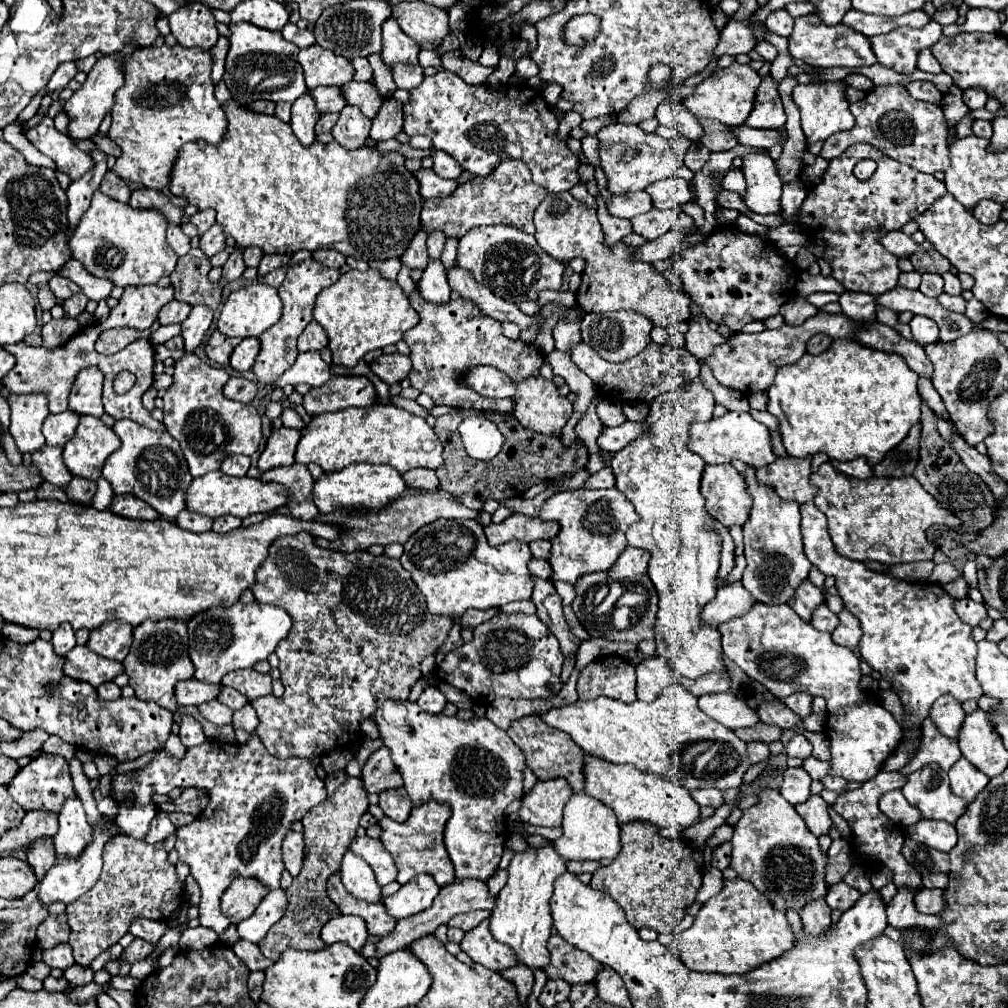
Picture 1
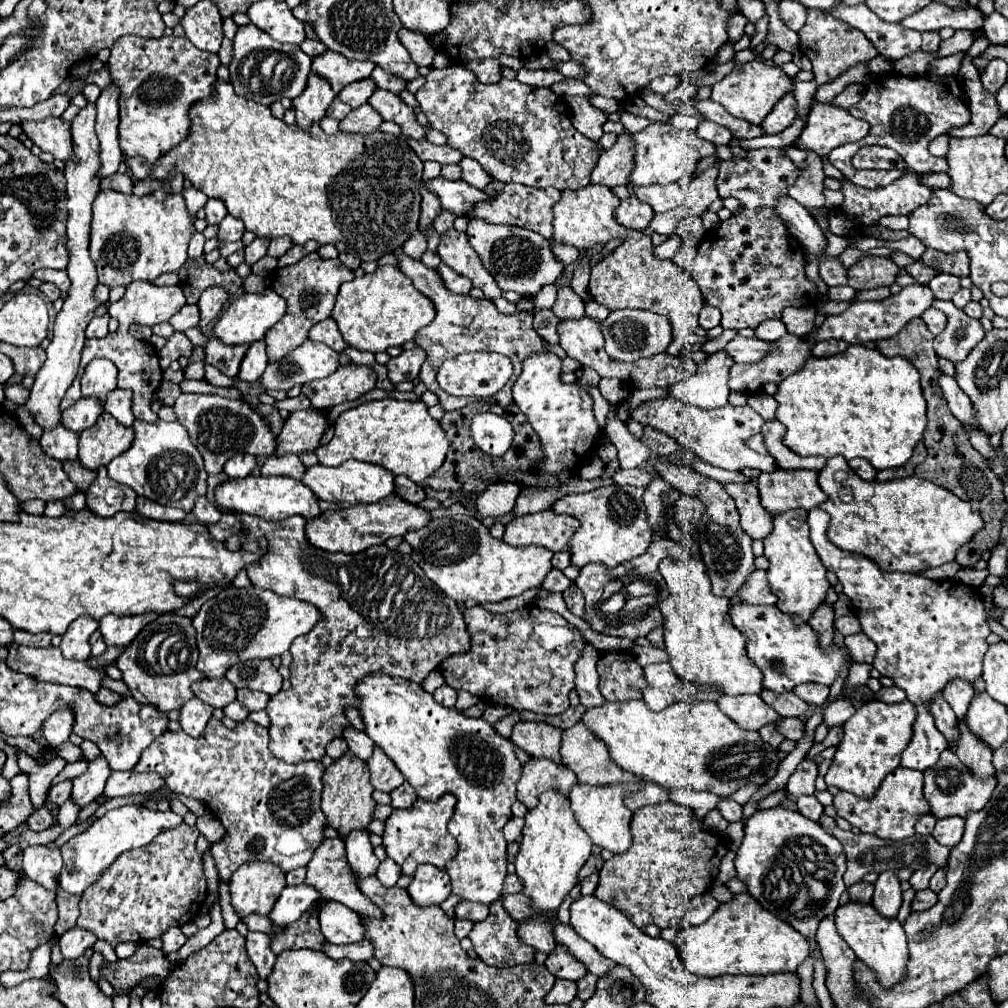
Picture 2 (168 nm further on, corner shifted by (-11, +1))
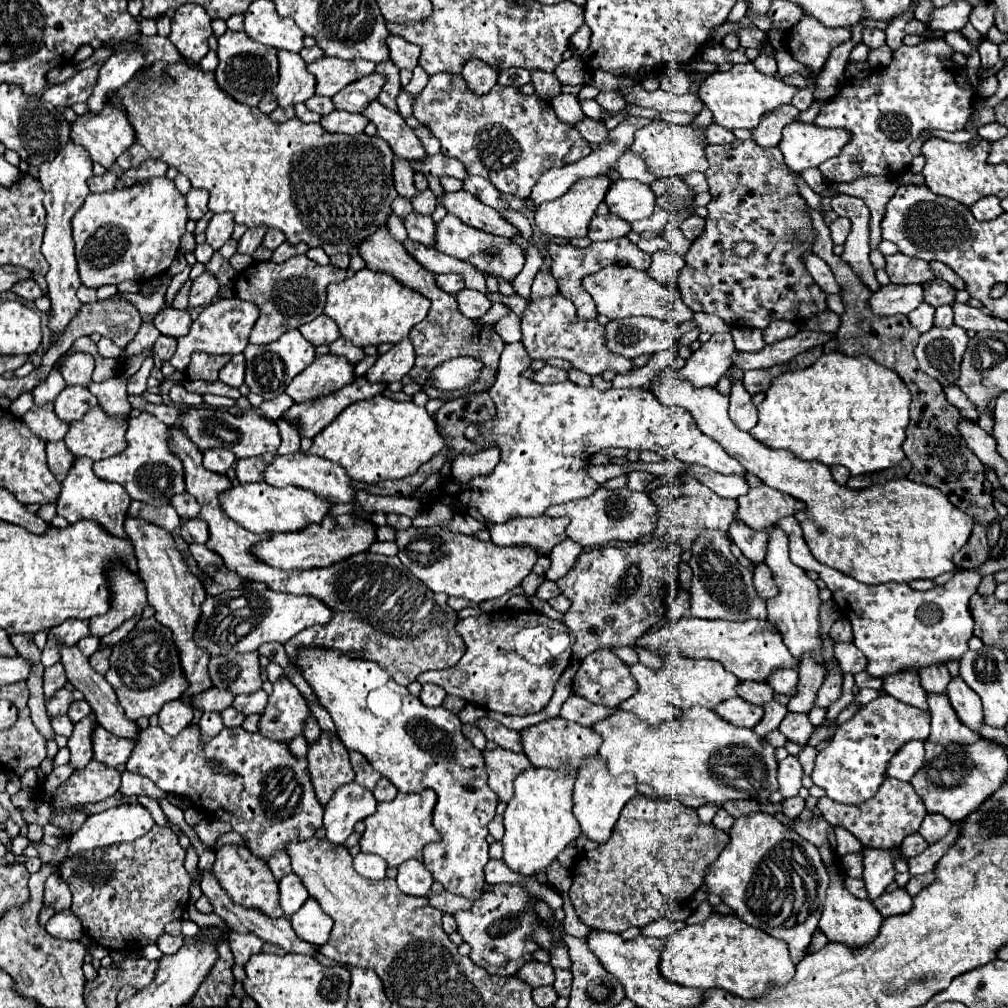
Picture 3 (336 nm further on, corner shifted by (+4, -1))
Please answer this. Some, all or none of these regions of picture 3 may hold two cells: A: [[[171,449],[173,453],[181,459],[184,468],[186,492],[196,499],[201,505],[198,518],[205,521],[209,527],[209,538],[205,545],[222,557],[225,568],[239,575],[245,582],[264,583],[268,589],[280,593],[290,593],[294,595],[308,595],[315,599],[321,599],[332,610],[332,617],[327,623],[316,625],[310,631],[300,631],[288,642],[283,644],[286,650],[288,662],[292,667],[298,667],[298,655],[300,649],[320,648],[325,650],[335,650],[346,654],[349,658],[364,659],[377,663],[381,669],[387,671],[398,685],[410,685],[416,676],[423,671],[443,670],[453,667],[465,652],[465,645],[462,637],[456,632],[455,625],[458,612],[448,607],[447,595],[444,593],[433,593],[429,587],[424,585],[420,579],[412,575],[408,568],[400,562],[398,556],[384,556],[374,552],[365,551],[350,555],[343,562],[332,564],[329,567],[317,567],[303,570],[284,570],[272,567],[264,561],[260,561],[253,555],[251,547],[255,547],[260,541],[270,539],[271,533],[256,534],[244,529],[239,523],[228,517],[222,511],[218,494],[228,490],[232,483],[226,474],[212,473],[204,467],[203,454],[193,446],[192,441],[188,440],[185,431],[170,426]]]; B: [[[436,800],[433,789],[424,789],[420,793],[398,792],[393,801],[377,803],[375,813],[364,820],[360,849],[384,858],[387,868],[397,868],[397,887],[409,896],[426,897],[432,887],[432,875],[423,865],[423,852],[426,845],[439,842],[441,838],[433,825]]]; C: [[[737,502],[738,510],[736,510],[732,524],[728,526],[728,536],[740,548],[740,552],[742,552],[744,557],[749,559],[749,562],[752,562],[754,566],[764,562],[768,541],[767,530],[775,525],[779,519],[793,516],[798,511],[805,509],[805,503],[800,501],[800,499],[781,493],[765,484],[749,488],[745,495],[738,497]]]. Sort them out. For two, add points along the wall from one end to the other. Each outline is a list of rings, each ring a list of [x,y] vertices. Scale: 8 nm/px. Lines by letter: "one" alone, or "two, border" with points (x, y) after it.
A: one
B: two, border (422, 862), (415, 858), (409, 858), (396, 867)
C: two, border (735, 518), (739, 518), (753, 529), (766, 530)

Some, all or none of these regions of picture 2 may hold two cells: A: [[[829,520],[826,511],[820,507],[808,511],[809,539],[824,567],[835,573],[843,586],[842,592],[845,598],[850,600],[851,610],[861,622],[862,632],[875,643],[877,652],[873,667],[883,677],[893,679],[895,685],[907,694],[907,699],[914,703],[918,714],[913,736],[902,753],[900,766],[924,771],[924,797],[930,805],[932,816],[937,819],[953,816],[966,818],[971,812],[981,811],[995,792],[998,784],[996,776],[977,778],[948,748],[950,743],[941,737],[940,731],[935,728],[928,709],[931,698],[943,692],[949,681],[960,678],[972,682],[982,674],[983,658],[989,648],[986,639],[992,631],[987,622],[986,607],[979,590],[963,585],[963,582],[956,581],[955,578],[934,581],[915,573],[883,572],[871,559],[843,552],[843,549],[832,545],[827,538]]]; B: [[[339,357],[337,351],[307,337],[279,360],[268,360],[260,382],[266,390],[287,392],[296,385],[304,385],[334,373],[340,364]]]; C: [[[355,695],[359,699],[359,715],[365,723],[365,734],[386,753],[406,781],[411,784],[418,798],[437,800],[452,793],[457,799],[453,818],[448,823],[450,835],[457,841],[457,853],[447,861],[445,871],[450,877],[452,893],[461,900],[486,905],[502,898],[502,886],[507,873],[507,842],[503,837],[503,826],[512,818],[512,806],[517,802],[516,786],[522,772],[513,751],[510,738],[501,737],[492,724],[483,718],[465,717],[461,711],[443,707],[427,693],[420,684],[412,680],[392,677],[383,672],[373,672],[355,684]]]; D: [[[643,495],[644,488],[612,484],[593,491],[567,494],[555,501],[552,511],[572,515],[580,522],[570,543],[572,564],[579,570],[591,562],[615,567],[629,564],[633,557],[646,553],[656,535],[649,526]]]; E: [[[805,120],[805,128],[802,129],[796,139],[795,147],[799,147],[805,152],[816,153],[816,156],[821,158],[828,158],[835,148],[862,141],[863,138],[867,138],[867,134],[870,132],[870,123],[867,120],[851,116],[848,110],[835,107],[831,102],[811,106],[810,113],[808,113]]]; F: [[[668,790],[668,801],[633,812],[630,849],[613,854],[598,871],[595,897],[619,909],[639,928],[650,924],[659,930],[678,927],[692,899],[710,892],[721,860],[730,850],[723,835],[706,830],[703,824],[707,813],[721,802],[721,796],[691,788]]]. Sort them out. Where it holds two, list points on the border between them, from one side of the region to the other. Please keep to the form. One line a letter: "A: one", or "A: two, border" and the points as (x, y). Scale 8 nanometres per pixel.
A: two, border (947, 748), (940, 753), (936, 761), (924, 772)
B: one
C: one
D: one
E: one
F: two, border (668, 800), (685, 804), (702, 820)

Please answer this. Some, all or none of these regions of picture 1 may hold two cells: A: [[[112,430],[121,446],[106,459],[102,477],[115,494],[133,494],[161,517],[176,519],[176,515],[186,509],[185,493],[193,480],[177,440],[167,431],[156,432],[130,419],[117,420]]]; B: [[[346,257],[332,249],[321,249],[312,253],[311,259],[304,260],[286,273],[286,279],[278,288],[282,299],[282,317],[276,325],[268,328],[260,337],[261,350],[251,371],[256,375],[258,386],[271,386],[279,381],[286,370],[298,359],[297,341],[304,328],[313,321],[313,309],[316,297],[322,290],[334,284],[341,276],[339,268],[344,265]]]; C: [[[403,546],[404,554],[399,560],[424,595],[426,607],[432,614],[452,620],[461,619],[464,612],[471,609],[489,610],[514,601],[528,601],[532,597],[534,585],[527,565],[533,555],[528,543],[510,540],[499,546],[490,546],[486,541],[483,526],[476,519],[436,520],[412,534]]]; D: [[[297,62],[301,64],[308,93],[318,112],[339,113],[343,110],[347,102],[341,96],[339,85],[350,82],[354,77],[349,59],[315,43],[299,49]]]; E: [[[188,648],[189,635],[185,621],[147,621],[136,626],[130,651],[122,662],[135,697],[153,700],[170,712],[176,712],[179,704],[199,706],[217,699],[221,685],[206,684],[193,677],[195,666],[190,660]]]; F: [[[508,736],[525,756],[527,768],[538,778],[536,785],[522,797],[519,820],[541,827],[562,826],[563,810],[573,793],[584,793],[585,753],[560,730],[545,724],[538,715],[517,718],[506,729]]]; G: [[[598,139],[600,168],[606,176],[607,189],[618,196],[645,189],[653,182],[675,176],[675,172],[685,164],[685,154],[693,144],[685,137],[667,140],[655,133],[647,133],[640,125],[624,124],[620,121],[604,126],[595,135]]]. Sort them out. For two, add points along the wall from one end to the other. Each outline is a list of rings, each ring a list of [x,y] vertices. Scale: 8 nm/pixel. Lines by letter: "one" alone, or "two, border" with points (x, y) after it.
A: one
B: two, border (311, 259), (315, 259), (326, 267), (338, 270)
C: one
D: two, border (338, 86), (334, 84), (320, 85), (308, 89)
E: two, border (193, 677), (180, 679), (174, 685), (173, 697), (179, 703)
F: two, border (538, 781), (562, 777), (573, 792)
G: one

